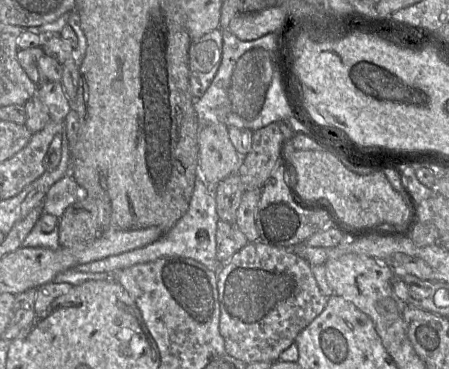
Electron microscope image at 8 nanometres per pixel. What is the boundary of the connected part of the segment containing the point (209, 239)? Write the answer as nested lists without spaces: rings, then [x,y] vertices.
[[[199,173],[195,180],[187,212],[157,241],[142,248],[77,265],[73,269],[60,272],[55,276],[53,281],[56,283],[66,282],[74,286],[88,280],[107,280],[113,273],[123,268],[171,256],[192,258],[205,265],[207,268],[218,271],[222,266],[217,259],[216,249],[216,229],[218,220],[219,217],[216,211],[216,200],[213,187],[210,186]]]

